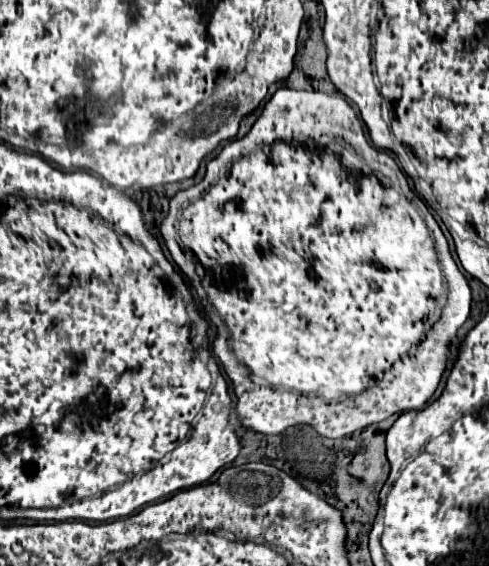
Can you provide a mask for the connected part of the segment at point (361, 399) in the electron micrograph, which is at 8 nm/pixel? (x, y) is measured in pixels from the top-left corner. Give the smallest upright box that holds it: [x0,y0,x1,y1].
[161,87,471,439]

